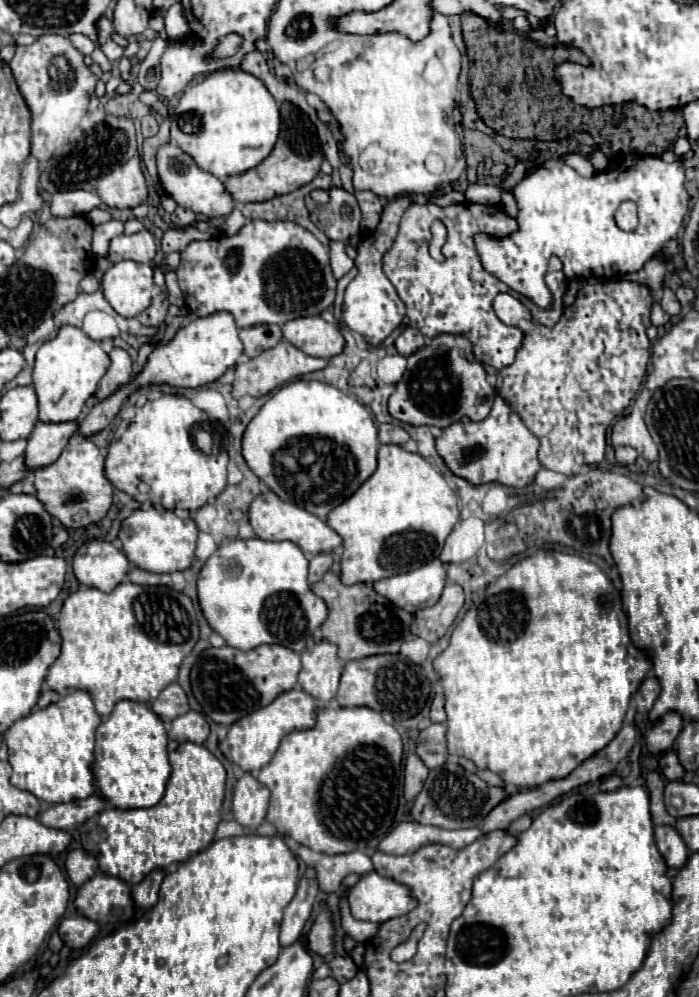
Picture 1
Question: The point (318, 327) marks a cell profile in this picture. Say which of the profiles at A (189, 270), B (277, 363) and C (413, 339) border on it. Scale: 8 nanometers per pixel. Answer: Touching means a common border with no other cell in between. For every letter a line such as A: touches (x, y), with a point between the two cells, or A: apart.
A: touches (298, 317)
B: touches (304, 352)
C: apart

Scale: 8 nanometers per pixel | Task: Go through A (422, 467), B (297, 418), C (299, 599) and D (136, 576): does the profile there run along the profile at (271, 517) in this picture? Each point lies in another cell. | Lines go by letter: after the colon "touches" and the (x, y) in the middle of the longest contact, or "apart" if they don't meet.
A: touches (336, 532)
B: touches (297, 505)
C: touches (286, 540)
D: apart

